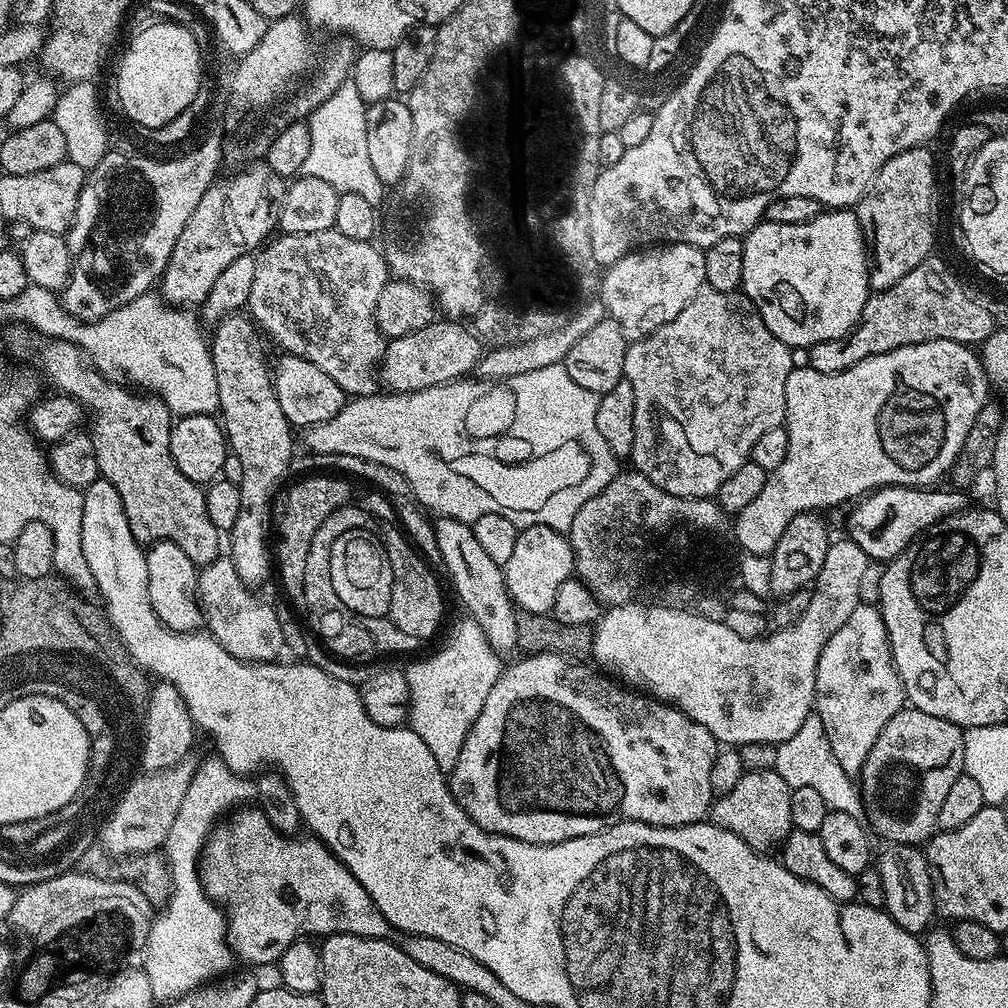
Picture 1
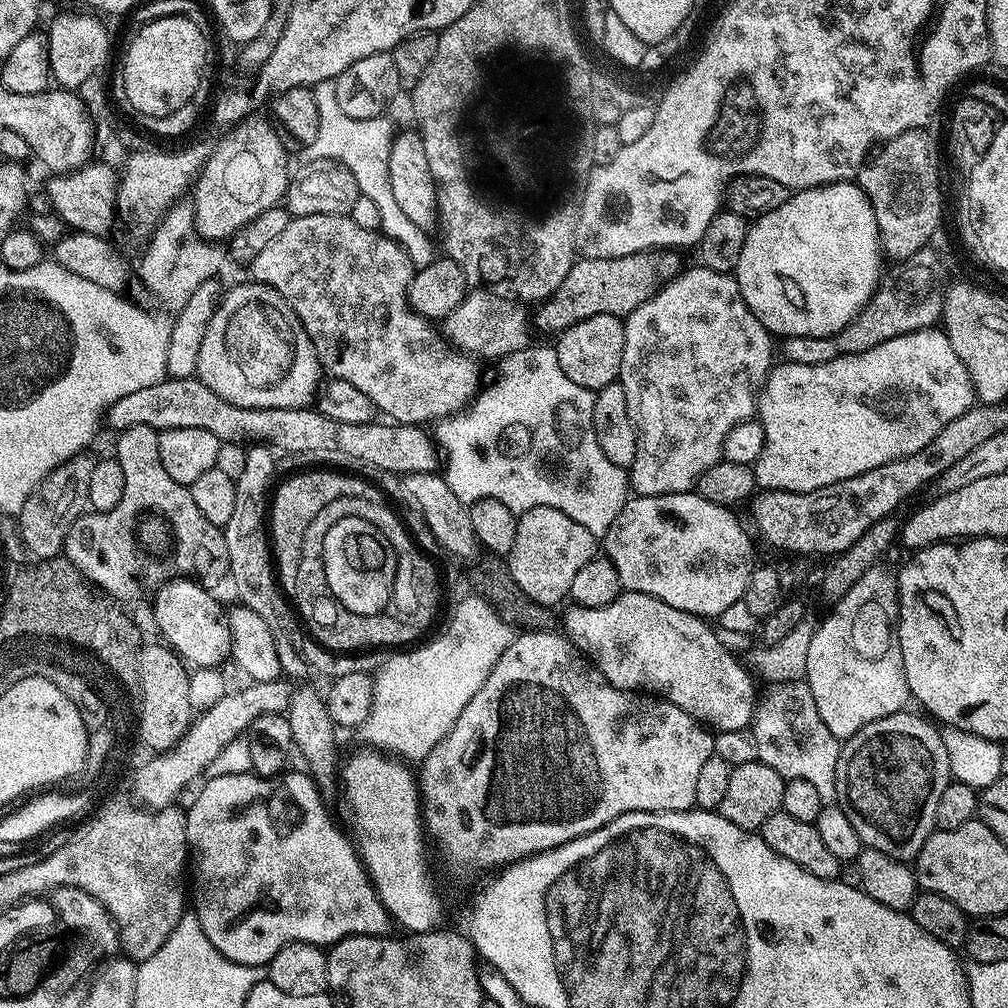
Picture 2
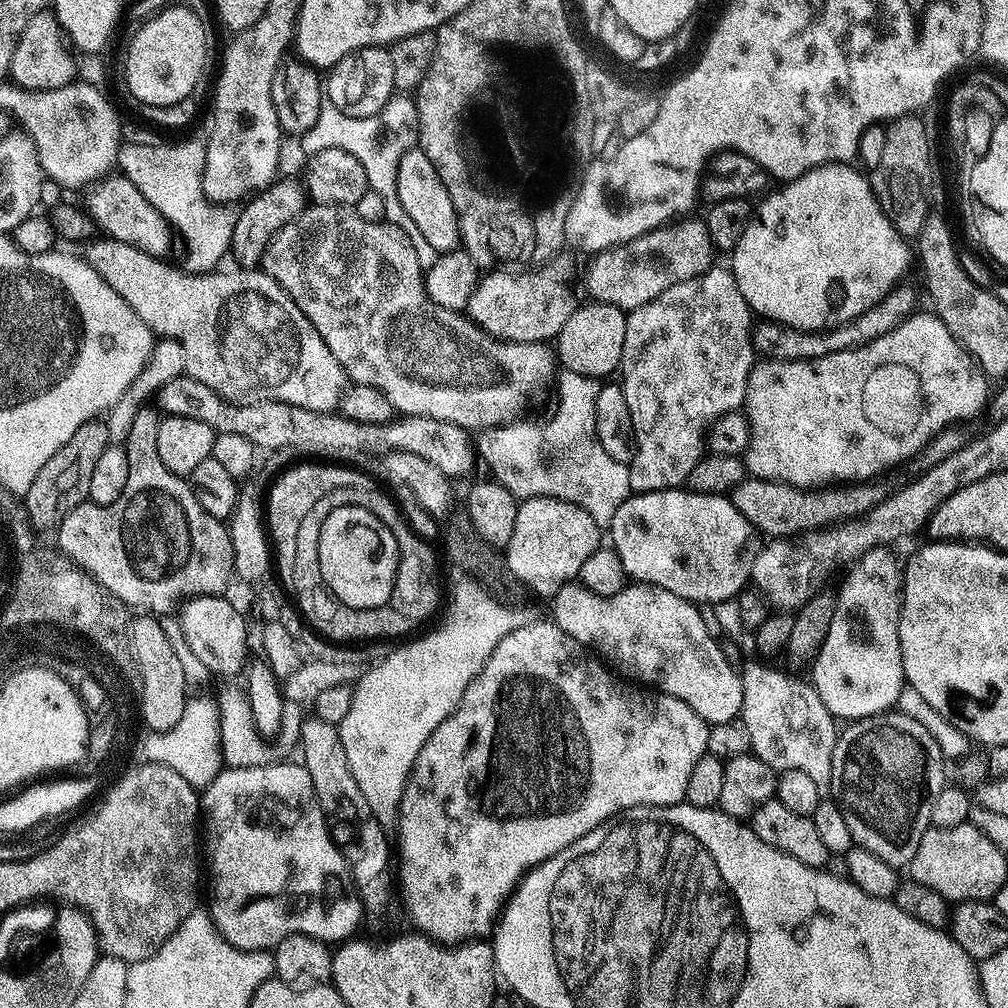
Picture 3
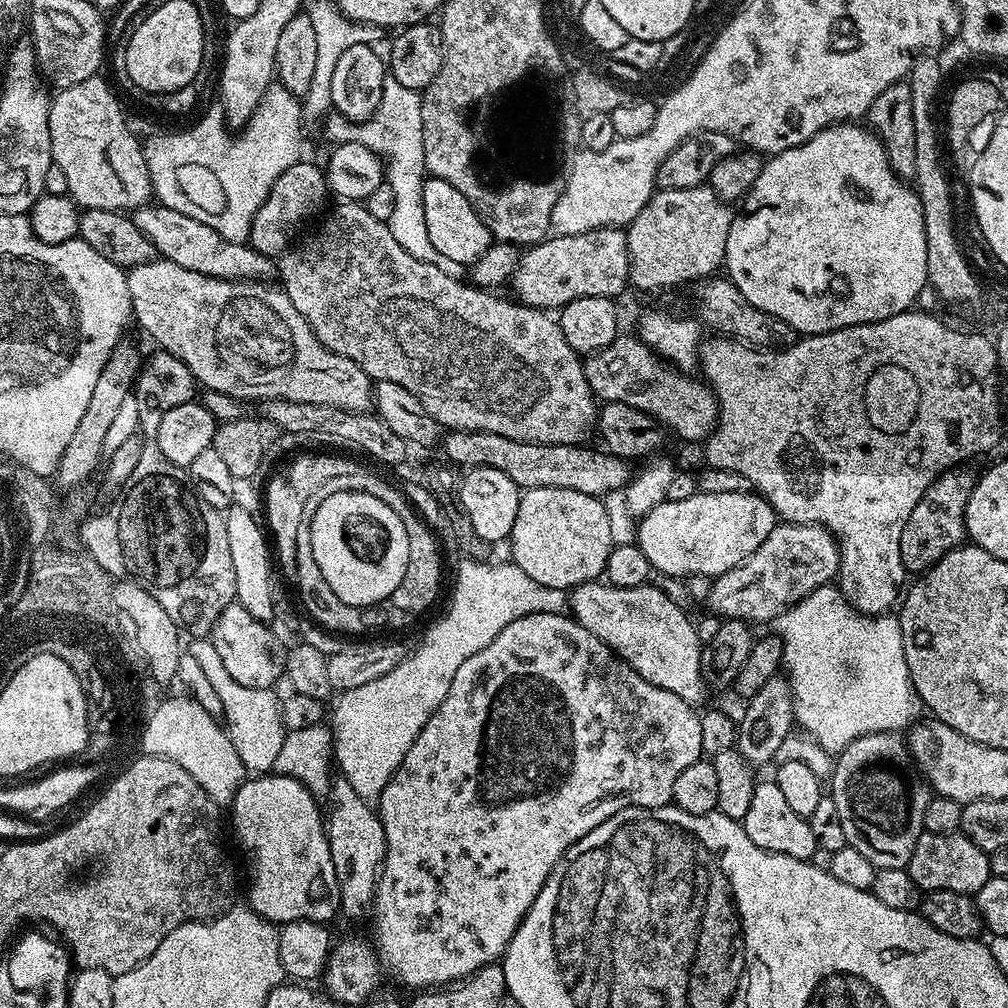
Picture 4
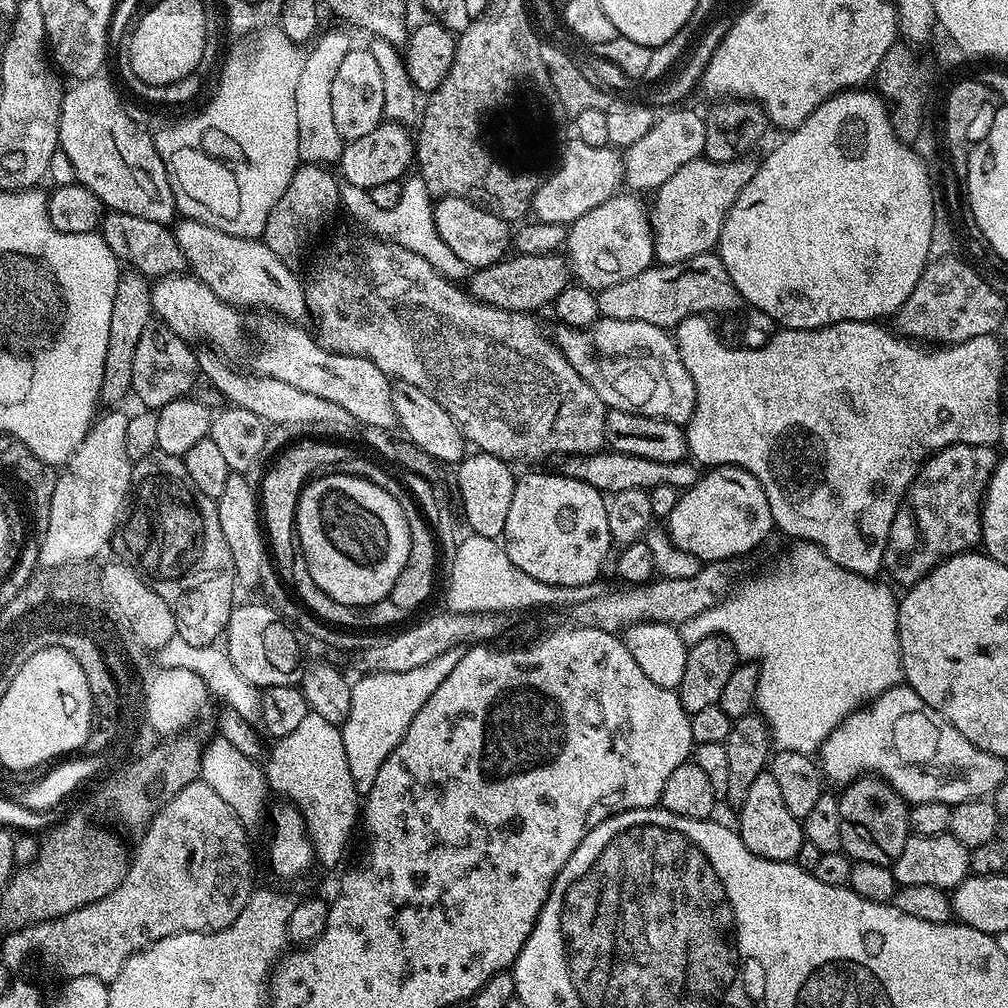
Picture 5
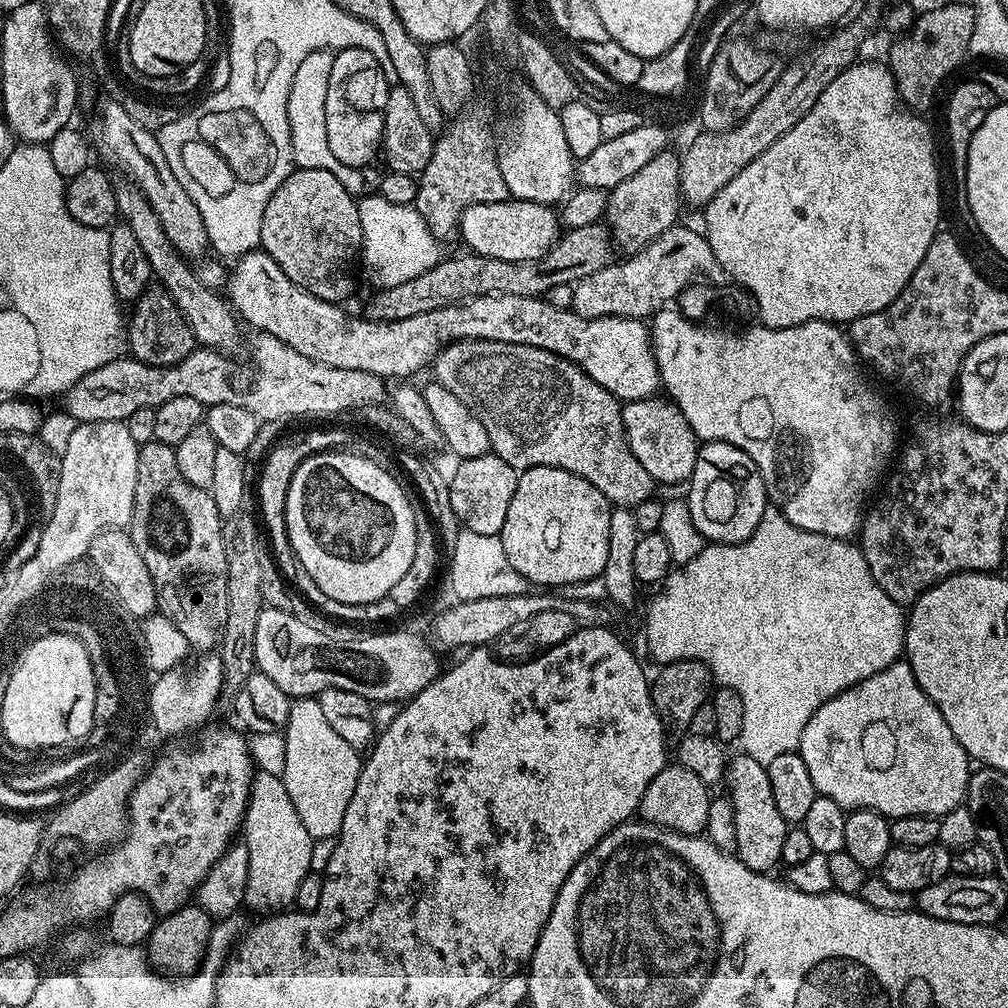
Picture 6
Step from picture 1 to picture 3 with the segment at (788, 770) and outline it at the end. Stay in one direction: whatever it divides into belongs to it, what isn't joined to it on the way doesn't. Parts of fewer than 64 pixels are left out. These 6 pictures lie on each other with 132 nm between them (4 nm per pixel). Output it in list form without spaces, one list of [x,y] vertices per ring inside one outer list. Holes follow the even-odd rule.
[[[750,660],[740,668],[743,706],[739,717],[749,731],[753,755],[777,773],[805,771],[817,783],[818,792],[827,795],[832,785],[833,748],[838,735],[835,717],[826,710],[809,681],[792,678],[766,665],[769,663],[757,661]]]

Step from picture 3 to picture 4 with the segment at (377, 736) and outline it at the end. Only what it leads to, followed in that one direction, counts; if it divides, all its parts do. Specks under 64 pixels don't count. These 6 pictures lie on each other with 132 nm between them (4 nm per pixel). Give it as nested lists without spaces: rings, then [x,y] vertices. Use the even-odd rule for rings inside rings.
[[[464,558],[456,568],[452,601],[449,602],[444,617],[437,624],[429,626],[424,641],[416,649],[412,648],[404,661],[382,678],[374,678],[364,686],[339,693],[340,701],[337,702],[336,709],[333,712],[331,709],[330,712],[330,728],[334,733],[334,764],[343,780],[350,782],[358,798],[362,798],[367,804],[375,805],[379,801],[386,782],[390,782],[402,758],[406,758],[410,746],[414,746],[414,738],[418,738],[430,714],[434,714],[434,710],[438,710],[438,706],[446,698],[446,690],[450,690],[450,682],[454,682],[454,674],[458,674],[458,666],[462,666],[466,658],[478,654],[478,650],[486,650],[486,646],[490,646],[490,642],[494,642],[494,638],[498,638],[498,634],[502,634],[502,630],[506,630],[510,622],[526,618],[526,614],[561,614],[569,607],[570,596],[565,589],[542,586],[542,582],[534,582],[534,578],[526,574],[526,570],[511,562],[488,563],[487,559]]]

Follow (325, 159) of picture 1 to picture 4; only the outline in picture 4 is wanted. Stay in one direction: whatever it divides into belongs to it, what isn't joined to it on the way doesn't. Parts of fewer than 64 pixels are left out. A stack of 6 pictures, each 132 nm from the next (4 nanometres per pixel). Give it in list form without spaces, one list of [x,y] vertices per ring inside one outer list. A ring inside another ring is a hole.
[[[390,74],[384,77],[382,102],[378,102],[378,110],[369,120],[361,120],[360,144],[374,150],[386,165],[386,183],[394,190],[394,214],[387,220],[390,234],[398,241],[398,246],[406,250],[406,254],[414,254],[422,262],[430,262],[430,266],[438,266],[442,274],[455,280],[464,280],[465,265],[446,258],[446,254],[438,254],[438,249],[430,242],[430,234],[426,231],[426,216],[422,214],[422,190],[426,179],[424,167],[424,143],[422,142],[422,102],[421,93],[410,90],[410,86],[402,86]]]

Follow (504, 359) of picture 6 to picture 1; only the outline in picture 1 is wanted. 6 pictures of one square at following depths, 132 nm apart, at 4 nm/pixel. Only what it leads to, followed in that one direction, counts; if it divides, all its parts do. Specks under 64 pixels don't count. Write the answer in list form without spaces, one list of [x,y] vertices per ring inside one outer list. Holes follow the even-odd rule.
[[[336,227],[277,235],[259,249],[254,266],[254,287],[250,289],[246,305],[253,321],[266,336],[268,331],[269,338],[281,344],[287,355],[314,362],[318,370],[326,370],[326,374],[330,374],[352,398],[370,396],[377,391],[377,372],[386,347],[386,337],[376,324],[376,303],[390,273],[383,251],[374,245],[366,240],[346,238]]]

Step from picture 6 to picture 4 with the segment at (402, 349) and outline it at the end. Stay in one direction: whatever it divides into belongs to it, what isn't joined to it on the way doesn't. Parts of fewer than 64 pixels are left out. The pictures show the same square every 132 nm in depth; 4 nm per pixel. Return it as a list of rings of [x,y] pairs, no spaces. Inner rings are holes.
[[[152,202],[131,213],[132,221],[154,242],[157,253],[163,259],[182,266],[182,270],[194,270],[198,274],[213,276],[219,280],[258,280],[267,281],[267,276],[274,272],[274,260],[271,256],[263,256],[245,242],[230,242],[218,234],[206,222],[198,222],[198,218],[190,218],[178,210],[170,210],[159,203]],[[617,335],[610,346],[583,357],[586,382],[597,401],[625,404],[645,412],[661,425],[669,424],[684,440],[707,441],[720,419],[720,407],[711,387],[699,379],[691,380],[691,375],[665,362],[643,340],[632,336]]]

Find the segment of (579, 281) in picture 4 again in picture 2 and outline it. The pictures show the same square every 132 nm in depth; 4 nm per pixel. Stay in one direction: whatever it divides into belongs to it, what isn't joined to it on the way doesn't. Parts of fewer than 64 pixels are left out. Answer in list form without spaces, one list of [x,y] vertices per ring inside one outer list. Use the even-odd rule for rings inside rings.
[[[469,291],[464,300],[457,306],[455,310],[442,320],[444,332],[448,335],[448,340],[453,344],[453,349],[459,350],[461,353],[467,354],[469,357],[485,356],[486,359],[492,360],[509,356],[511,352],[517,352],[523,348],[529,347],[528,328],[530,332],[530,324],[524,321],[524,316],[512,304],[504,304],[504,300],[500,296],[491,296],[488,292]]]

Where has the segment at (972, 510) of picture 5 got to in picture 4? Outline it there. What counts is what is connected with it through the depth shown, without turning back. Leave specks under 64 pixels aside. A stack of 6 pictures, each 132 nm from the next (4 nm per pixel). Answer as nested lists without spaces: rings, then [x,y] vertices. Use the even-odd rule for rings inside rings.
[[[957,466],[942,473],[926,490],[926,494],[918,498],[918,506],[910,510],[910,518],[906,518],[902,526],[902,538],[900,539],[900,553],[905,573],[923,574],[933,564],[937,564],[946,553],[953,552],[955,548],[965,543],[966,502],[970,498],[977,477],[971,476],[964,468],[967,467]]]

